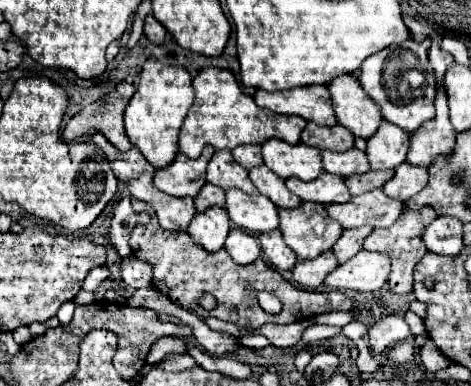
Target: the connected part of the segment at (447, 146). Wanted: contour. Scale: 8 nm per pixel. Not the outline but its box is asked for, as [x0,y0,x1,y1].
[407,89,455,167]

